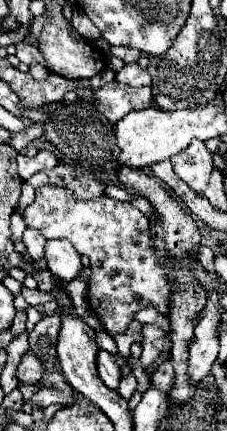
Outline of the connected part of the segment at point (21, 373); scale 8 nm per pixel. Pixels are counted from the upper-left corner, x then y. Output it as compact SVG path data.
M25 352L19 366L17 366L17 380L23 382L23 384L33 384L33 382L39 382L45 374L45 368L41 364L41 360L37 360L33 356L33 352Z

